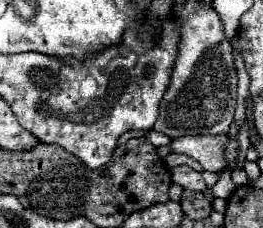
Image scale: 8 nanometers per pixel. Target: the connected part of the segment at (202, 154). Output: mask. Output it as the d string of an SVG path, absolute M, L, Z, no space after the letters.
M197 135L197 137L179 137L173 139L171 151L185 153L199 161L205 171L219 173L225 169L225 147L227 147L227 135Z

